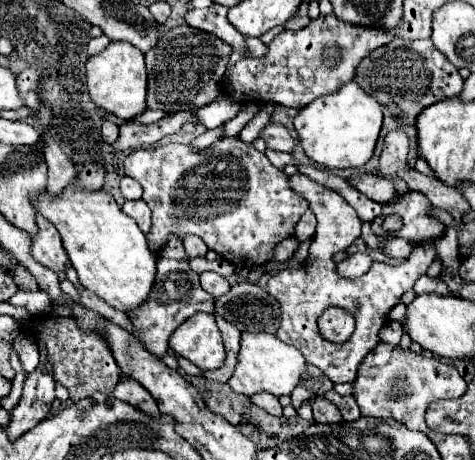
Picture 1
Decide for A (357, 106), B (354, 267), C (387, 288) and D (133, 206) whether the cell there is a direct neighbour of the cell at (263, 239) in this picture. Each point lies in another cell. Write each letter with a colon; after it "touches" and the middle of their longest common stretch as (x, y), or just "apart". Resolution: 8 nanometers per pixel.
A: apart
B: apart
C: touches (297, 192)
D: touches (150, 214)

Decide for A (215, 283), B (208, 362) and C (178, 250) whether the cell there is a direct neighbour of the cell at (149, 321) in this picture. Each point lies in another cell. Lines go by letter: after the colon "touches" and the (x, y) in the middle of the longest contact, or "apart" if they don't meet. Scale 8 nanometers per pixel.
A: touches (203, 288)
B: touches (188, 319)
C: touches (172, 258)

